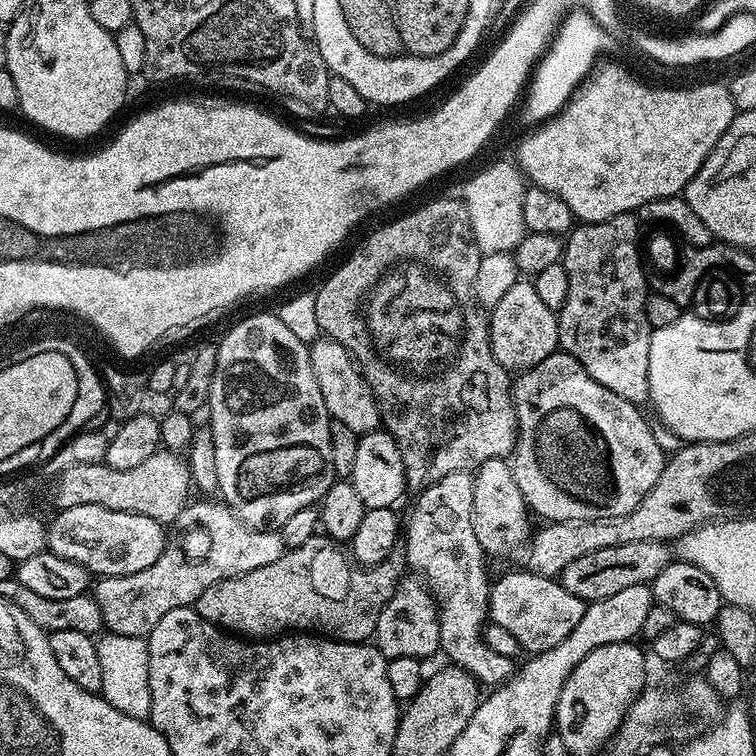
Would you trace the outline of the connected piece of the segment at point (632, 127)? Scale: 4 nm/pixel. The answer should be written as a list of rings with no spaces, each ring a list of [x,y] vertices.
[[[603,64],[593,68],[589,75],[581,81],[559,113],[529,131],[532,133],[517,146],[516,156],[514,155],[515,163],[524,173],[529,185],[542,190],[550,190],[550,194],[558,194],[558,198],[562,198],[562,202],[566,202],[566,206],[570,206],[573,217],[586,224],[609,220],[618,214],[635,213],[644,204],[661,200],[667,196],[680,196],[690,182],[690,178],[694,178],[694,174],[698,174],[702,162],[706,162],[706,158],[712,153],[714,146],[718,146],[718,138],[722,138],[722,134],[726,134],[730,122],[738,111],[732,95],[728,93],[727,83],[696,84],[693,88],[651,88],[650,85],[635,80],[620,64]]]

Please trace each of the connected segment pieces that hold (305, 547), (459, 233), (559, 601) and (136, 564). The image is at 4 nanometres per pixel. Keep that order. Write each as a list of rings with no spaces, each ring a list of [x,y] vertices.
[[[323,534],[314,535],[310,542],[302,542],[302,546],[297,548],[288,548],[282,558],[278,558],[278,562],[270,562],[270,566],[258,566],[258,570],[250,570],[250,574],[222,578],[222,582],[206,586],[195,602],[196,613],[206,618],[206,622],[241,638],[275,638],[300,633],[319,634],[347,644],[371,641],[376,635],[378,614],[382,614],[386,602],[394,598],[400,583],[406,578],[409,571],[408,555],[403,543],[397,542],[387,560],[381,564],[361,567],[345,549],[343,552],[340,548],[343,547],[337,541]]]
[[[459,199],[456,200],[432,200],[429,204],[424,204],[421,208],[416,208],[413,212],[408,212],[405,216],[400,216],[397,220],[392,220],[389,224],[381,226],[377,232],[372,232],[364,240],[364,245],[345,262],[341,268],[336,268],[328,277],[324,280],[324,285],[320,289],[315,289],[315,304],[317,312],[317,326],[319,331],[323,333],[327,339],[338,342],[346,349],[346,351],[352,353],[353,360],[356,361],[360,373],[363,374],[365,382],[370,386],[370,390],[374,394],[374,398],[378,402],[380,407],[380,418],[383,427],[389,434],[395,438],[398,442],[398,450],[402,450],[402,466],[406,470],[406,488],[409,493],[419,494],[426,491],[434,482],[438,482],[442,478],[446,478],[446,474],[454,474],[455,472],[467,472],[469,470],[475,470],[480,467],[481,464],[486,463],[488,460],[503,460],[511,457],[512,452],[516,448],[516,407],[512,405],[512,385],[513,381],[510,379],[510,373],[507,368],[503,368],[499,362],[494,358],[492,353],[492,343],[490,342],[490,334],[488,333],[488,321],[489,317],[485,315],[479,304],[476,303],[476,295],[472,293],[472,287],[474,286],[474,274],[478,274],[478,262],[480,261],[482,253],[476,246],[475,240],[472,239],[472,227],[468,224],[468,215],[464,209],[463,203]]]
[[[531,570],[523,571],[508,572],[497,584],[495,581],[491,585],[492,593],[488,599],[488,614],[491,623],[503,626],[513,638],[518,638],[520,647],[525,653],[545,652],[558,646],[558,642],[565,640],[570,634],[570,630],[574,630],[574,626],[578,626],[578,622],[582,622],[586,601],[582,598],[574,598],[574,594],[570,594],[570,590],[562,587],[559,579],[539,576],[538,573]]]
[[[70,506],[59,509],[55,514],[57,516],[46,524],[47,551],[58,558],[70,558],[86,566],[96,578],[138,574],[138,570],[154,566],[154,562],[158,562],[158,554],[162,554],[164,549],[165,525],[142,514],[106,510],[106,506]]]

